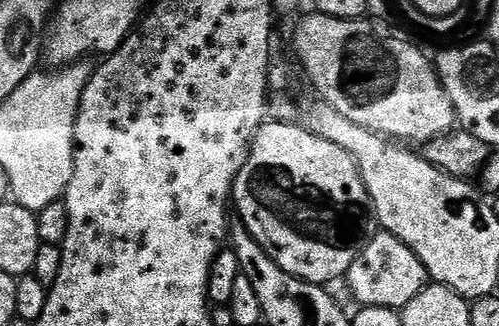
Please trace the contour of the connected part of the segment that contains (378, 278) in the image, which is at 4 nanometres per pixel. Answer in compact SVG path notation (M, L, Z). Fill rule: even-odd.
M378 231L369 238L351 265L346 283L352 287L352 295L363 307L384 307L401 310L429 282L428 271L405 243L385 231Z

